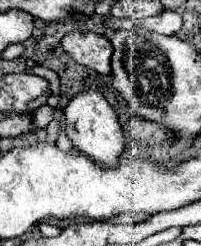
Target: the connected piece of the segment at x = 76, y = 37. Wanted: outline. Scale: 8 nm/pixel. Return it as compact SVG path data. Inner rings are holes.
M75 30L61 40L63 50L77 62L99 74L111 74L113 46L107 36L93 30Z

